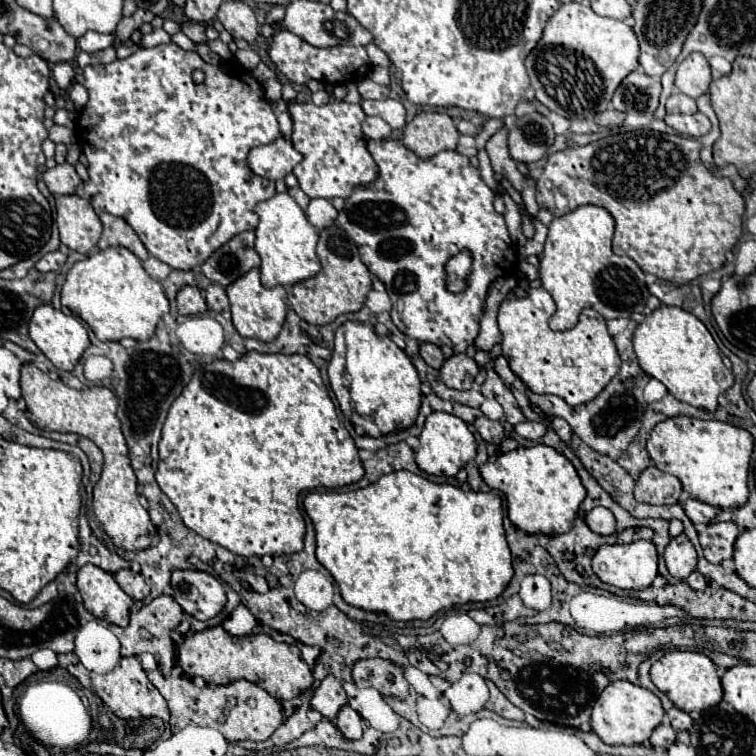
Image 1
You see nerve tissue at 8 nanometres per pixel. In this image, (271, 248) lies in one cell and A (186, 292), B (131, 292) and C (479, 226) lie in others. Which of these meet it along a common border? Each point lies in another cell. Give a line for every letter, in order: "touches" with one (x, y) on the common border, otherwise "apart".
A: apart
B: apart
C: apart

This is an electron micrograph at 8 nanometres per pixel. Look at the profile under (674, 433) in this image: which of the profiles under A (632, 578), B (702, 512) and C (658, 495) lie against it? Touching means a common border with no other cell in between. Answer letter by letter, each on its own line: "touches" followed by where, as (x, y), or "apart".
A: apart
B: touches (705, 502)
C: touches (669, 474)

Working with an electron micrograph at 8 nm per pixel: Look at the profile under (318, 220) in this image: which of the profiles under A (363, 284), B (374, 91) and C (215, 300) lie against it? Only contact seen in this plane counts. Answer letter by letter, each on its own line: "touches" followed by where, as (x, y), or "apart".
A: touches (326, 226)
B: apart
C: apart

